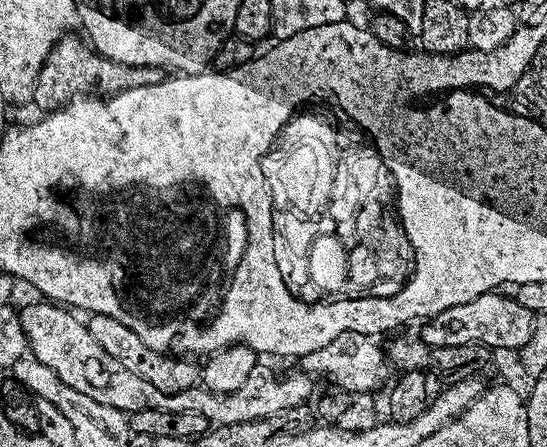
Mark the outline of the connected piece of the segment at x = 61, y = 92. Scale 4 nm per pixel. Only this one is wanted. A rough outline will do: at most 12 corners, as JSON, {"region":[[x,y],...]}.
{"region":[[63,36],[38,74],[35,99],[60,108],[169,79],[126,66],[87,39]]}

